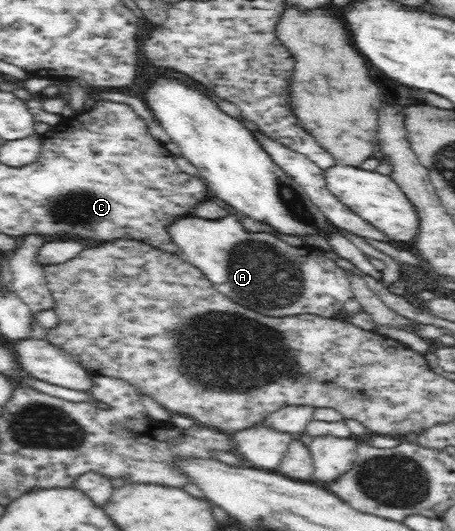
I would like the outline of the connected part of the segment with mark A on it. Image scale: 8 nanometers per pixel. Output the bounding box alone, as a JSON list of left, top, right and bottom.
[171,214,353,319]

